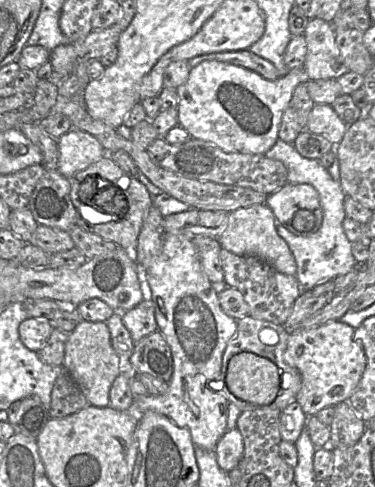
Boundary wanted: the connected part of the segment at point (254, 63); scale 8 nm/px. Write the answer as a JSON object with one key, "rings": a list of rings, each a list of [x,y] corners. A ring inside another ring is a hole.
{"rings":[[[249,49],[198,55],[189,59],[187,62],[192,68],[207,60],[216,60],[247,68],[257,72],[267,80],[276,80],[280,77],[276,67],[270,61],[256,55],[249,51]]]}

